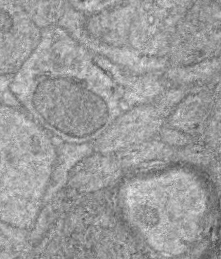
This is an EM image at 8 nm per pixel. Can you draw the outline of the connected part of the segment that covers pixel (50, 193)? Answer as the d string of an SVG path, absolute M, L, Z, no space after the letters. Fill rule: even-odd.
M53 135L51 140L56 148L57 160L43 196L43 205L50 203L55 195L66 187L69 174L75 165L95 153L94 142L73 144Z

